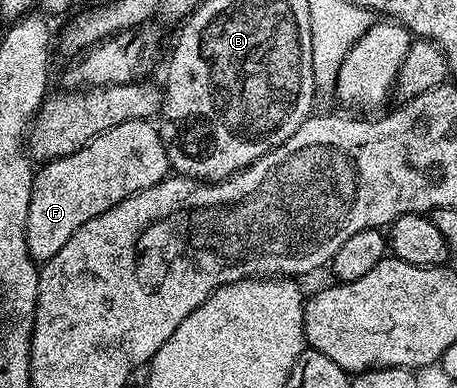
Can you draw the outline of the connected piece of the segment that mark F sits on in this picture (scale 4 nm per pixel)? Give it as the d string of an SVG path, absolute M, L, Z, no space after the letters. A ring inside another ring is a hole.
M132 120L108 128L84 148L45 163L35 173L32 200L28 204L26 243L35 263L45 264L88 220L108 212L120 200L157 186L171 173L157 125L150 120Z

